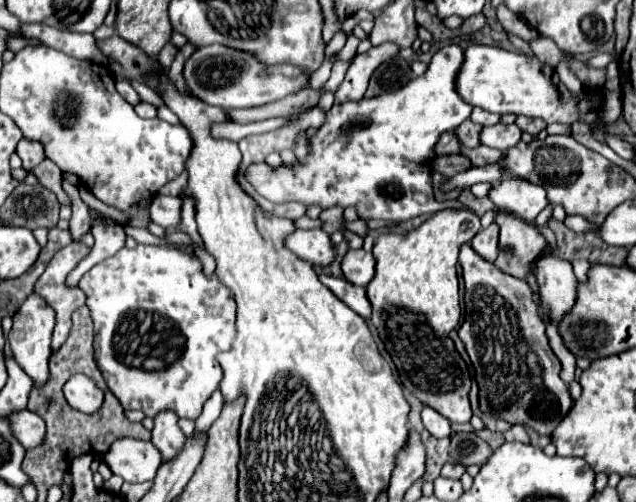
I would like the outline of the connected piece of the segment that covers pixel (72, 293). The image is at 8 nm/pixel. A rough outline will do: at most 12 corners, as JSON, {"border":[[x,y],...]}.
{"border":[[71,242],[53,256],[35,292],[57,312],[53,350],[71,330],[71,314],[87,298],[67,286],[91,248]]}

